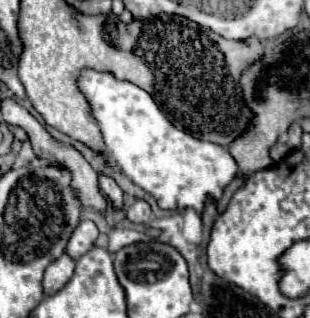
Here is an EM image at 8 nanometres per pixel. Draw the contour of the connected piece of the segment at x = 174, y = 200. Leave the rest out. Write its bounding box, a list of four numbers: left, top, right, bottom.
[78,69,238,213]

